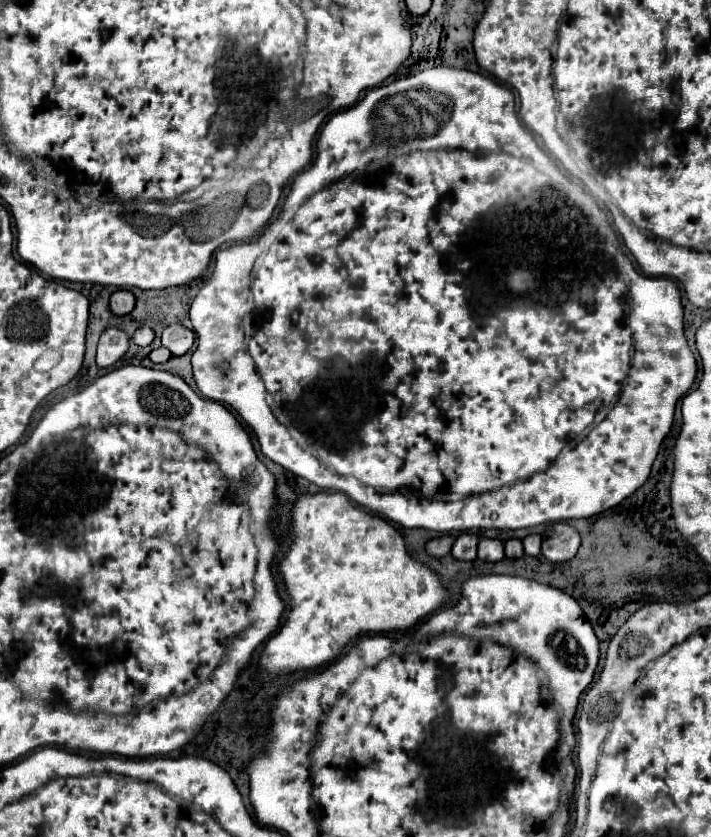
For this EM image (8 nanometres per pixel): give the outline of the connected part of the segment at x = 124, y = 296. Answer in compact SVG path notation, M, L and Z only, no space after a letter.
M116 290L110 296L110 310L116 316L126 316L134 310L134 296L128 290Z

